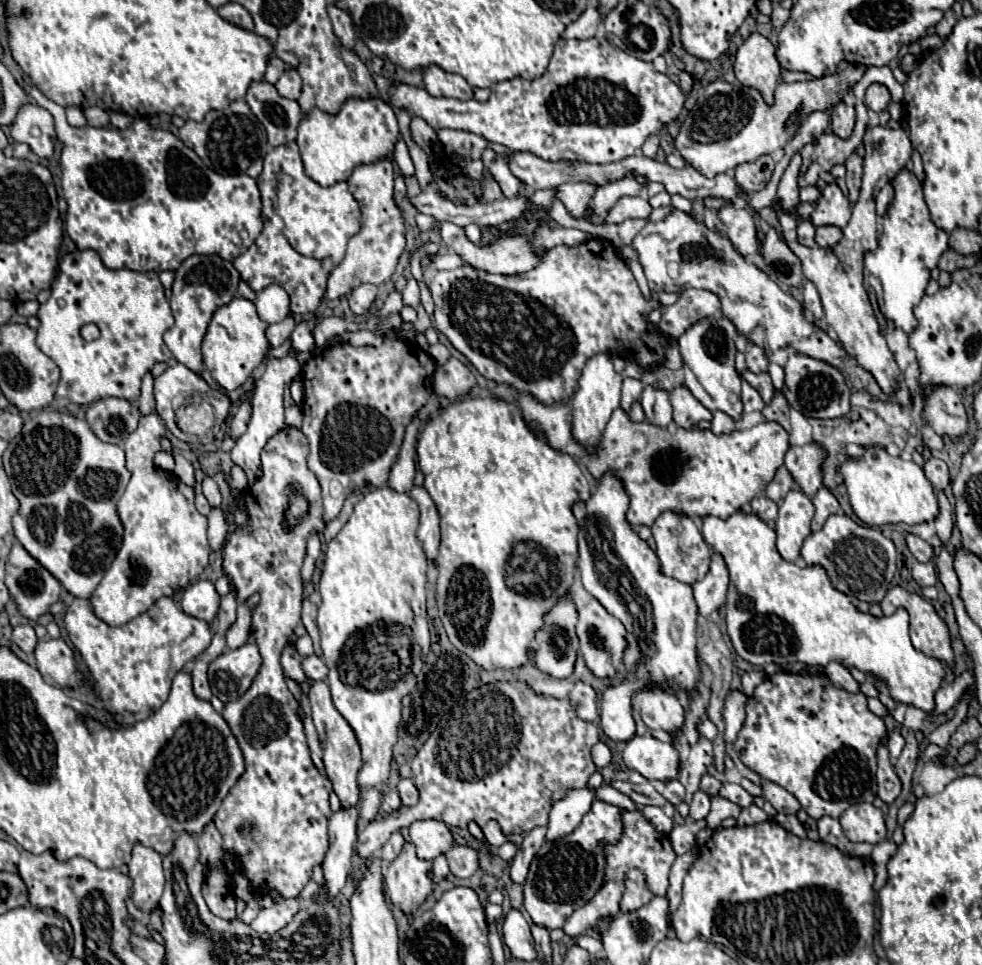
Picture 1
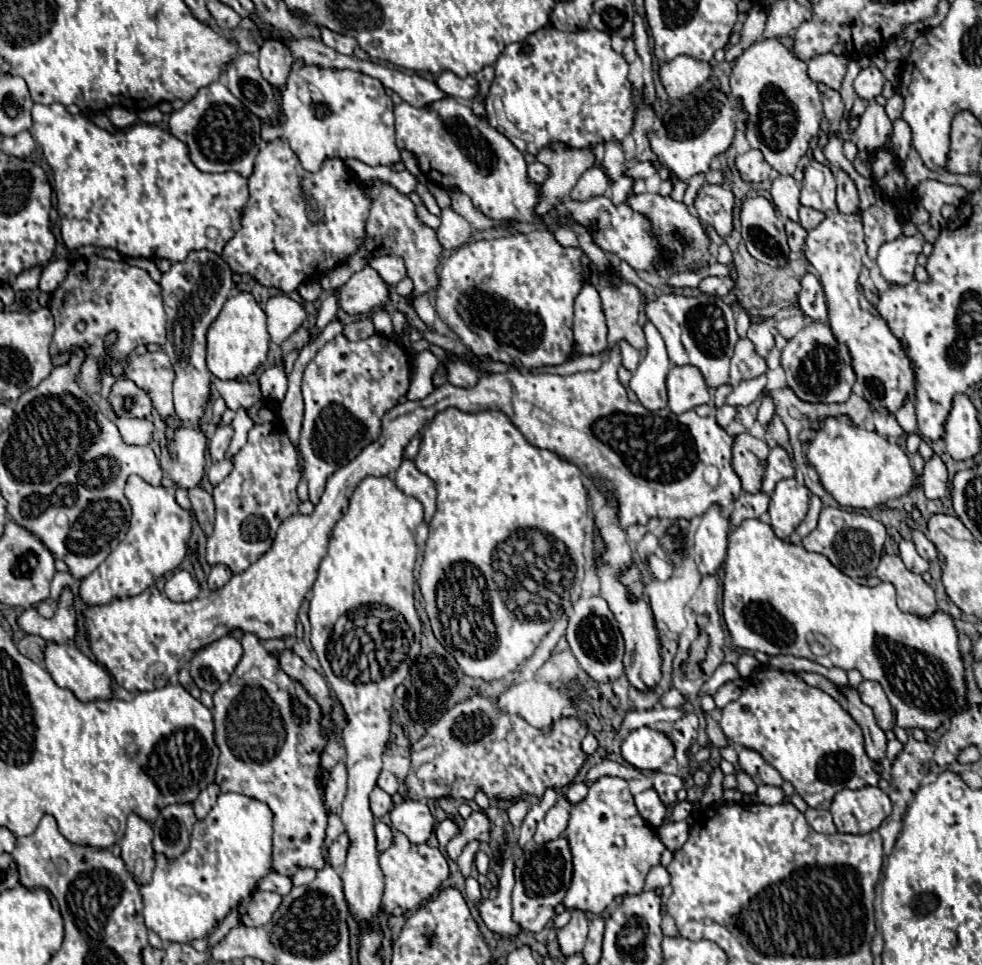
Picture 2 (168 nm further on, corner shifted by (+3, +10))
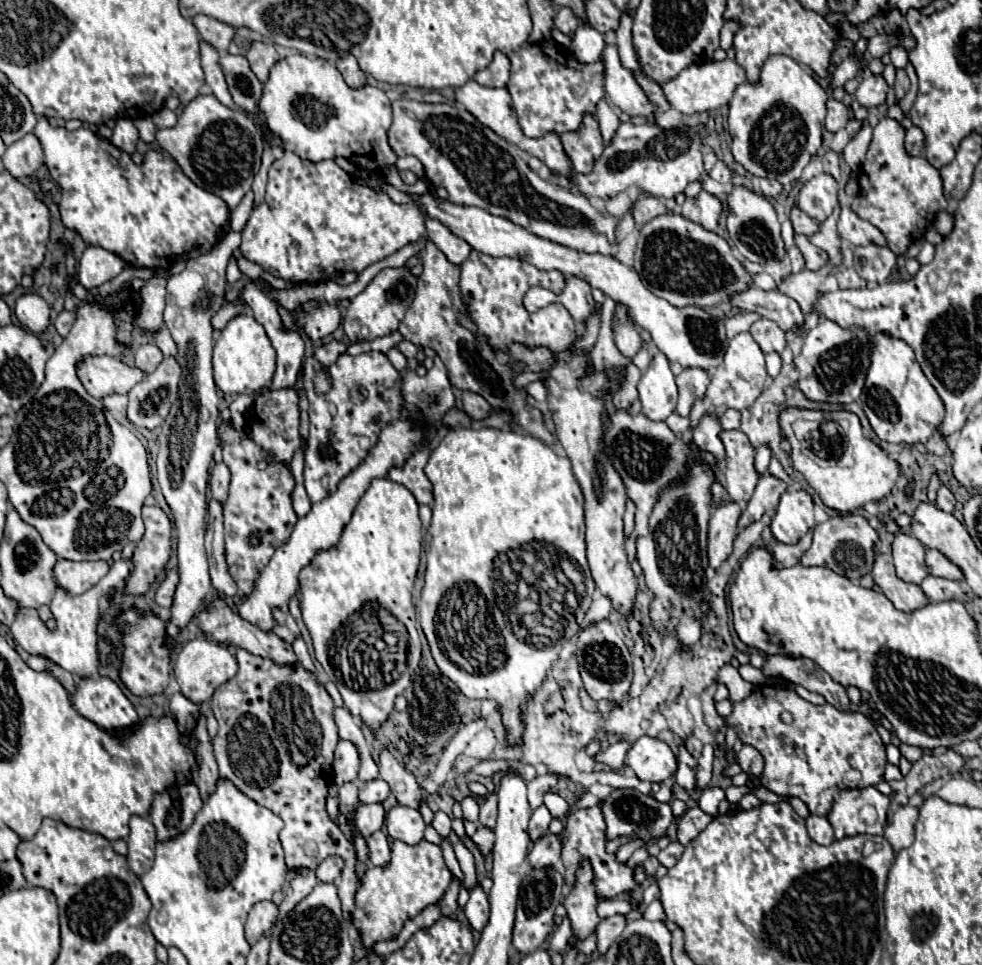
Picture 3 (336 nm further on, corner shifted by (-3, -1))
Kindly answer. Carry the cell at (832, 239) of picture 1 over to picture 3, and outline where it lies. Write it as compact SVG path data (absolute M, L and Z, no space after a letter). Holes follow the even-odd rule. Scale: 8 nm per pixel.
M799 207L791 209L791 225L793 225L795 233L805 235L805 237L813 235L819 229L819 223L815 219L811 219L809 215L805 215L803 211L799 211Z

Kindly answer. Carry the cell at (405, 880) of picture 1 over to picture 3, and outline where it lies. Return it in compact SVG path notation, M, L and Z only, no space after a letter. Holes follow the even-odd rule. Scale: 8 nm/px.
M421 839L417 845L393 841L391 861L383 867L369 867L363 873L359 889L355 893L351 925L359 931L361 945L369 949L377 941L395 939L407 919L417 917L427 905L437 903L445 895L451 881L453 875L443 861L439 845L433 845L425 839Z

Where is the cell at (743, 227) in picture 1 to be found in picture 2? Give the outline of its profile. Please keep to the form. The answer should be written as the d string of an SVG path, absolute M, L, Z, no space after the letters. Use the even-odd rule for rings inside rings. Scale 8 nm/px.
M705 184L695 200L701 222L713 226L721 238L727 238L733 230L733 206L735 194L723 186L713 184Z

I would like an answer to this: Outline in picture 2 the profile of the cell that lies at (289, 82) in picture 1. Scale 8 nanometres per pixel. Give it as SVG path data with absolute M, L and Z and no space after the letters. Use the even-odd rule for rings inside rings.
M265 40L259 52L259 68L263 72L263 78L273 84L275 88L281 88L287 82L287 76L291 72L295 58L287 50L287 46L279 40Z

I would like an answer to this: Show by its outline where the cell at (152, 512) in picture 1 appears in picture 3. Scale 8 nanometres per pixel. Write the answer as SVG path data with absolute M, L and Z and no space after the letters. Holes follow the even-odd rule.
M143 507L145 535L133 553L133 571L127 593L143 595L155 575L167 565L171 553L171 521L159 507Z

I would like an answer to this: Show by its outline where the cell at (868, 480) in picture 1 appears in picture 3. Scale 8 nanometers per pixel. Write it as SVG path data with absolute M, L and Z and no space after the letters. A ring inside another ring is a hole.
M787 407L787 409L783 409L783 411L779 413L779 427L781 427L783 435L787 437L787 441L791 443L791 453L789 453L789 457L791 457L793 469L799 471L799 473L805 477L805 481L819 493L821 501L823 501L827 507L837 509L837 511L841 511L841 513L851 513L851 511L855 511L857 507L861 507L863 503L867 503L867 501L879 501L879 499L887 497L887 495L893 491L893 487L895 487L895 483L897 483L897 479L899 479L899 475L901 475L901 467L899 467L895 461L891 461L879 445L875 445L871 439L863 437L863 433L861 433L861 423L859 423L859 417L857 417L855 413L847 413L847 411L823 413L823 419L847 419L847 421L849 421L847 441L849 441L849 445L851 445L851 449L853 449L853 465L851 465L851 467L819 467L815 461L811 461L811 459L807 459L805 455L801 455L801 451L799 451L799 441L797 441L795 435L793 435L791 423L793 423L795 419L811 419L811 417L807 417L807 413L809 413L807 409Z

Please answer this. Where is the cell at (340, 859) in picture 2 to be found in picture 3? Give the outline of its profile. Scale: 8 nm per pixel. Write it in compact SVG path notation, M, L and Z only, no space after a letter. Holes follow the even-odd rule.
M327 857L323 863L317 865L315 875L323 883L333 883L339 879L339 871L343 869L343 859L339 857Z

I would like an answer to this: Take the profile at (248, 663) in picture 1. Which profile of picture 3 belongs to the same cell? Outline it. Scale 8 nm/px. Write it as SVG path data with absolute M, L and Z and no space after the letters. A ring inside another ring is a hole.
M207 639L187 641L181 647L181 651L177 653L175 663L173 663L173 675L175 675L175 681L179 683L181 693L187 699L191 699L193 703L207 701L219 685L227 683L227 679L231 679L235 675L235 671L237 671L237 663L235 663L235 657L231 655L231 651L217 643L211 643Z

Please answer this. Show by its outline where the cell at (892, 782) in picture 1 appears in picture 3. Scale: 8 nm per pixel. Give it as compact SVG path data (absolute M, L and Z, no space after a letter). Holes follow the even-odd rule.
M765 655L765 663L761 667L765 677L783 677L795 685L803 685L809 691L815 691L827 699L827 703L847 711L853 709L845 687L835 683L821 667L817 667L811 659L805 657L789 657L789 655Z

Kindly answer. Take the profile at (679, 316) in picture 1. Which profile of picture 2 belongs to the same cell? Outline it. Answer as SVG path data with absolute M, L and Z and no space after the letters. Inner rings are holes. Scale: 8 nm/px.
M705 278L705 280L701 280L701 284L699 284L699 290L703 292L703 294L709 294L709 296L727 296L731 290L733 290L733 282L731 282L731 278Z

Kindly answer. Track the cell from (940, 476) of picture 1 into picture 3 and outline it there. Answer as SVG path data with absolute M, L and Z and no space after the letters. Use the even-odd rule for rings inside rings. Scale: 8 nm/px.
M941 485L939 487L939 491L937 491L937 499L935 499L935 505L941 509L941 511L947 511L947 513L951 513L953 509L955 509L955 497L953 497L953 493L945 487L945 485Z

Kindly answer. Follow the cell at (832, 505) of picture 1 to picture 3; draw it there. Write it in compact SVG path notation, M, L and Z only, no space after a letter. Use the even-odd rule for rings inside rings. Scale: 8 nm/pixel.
M809 531L803 539L799 539L799 543L795 543L791 547L785 543L773 543L769 547L769 551L773 555L773 567L783 569L783 567L797 565L799 557L807 551L807 547L811 547L811 535L813 535L813 531Z

